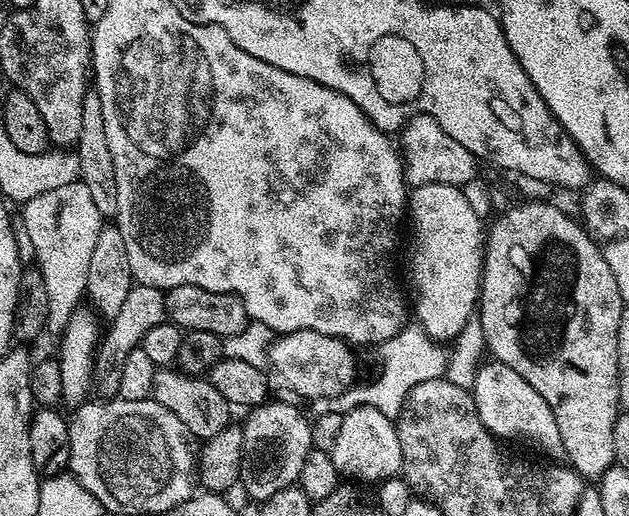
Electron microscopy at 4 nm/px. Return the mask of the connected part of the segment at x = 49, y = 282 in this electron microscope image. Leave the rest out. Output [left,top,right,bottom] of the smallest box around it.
[21,180,103,334]

